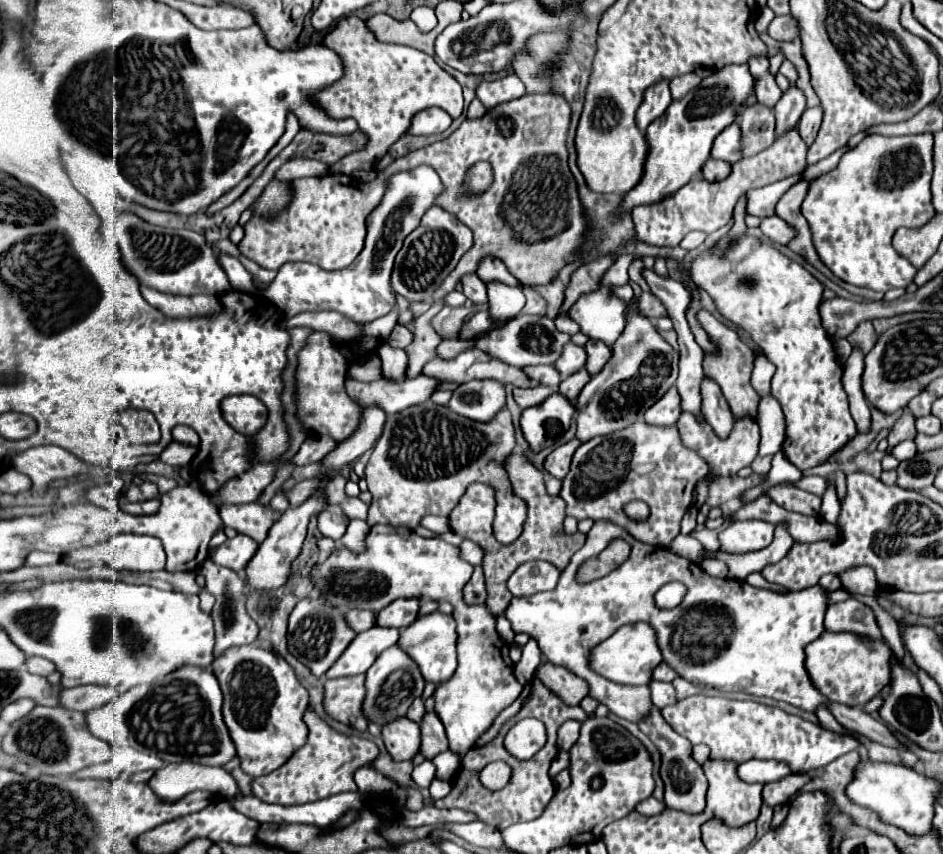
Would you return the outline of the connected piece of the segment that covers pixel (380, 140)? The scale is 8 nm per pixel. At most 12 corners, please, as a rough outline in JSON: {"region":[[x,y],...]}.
{"region":[[349,16],[323,40],[345,76],[317,94],[368,147],[329,168],[370,170],[411,118],[463,112],[433,56],[381,44]]}

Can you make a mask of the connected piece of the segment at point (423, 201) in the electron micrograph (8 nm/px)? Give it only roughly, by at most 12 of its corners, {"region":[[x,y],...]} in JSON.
{"region":[[429,166],[393,174],[349,268],[285,264],[263,296],[285,318],[389,314],[405,236],[443,182]]}

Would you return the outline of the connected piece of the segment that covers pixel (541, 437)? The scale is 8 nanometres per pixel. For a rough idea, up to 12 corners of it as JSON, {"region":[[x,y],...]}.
{"region":[[551,394],[523,410],[521,428],[533,452],[569,430],[573,402]]}

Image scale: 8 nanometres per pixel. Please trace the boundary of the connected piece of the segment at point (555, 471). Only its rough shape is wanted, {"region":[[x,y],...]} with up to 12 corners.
{"region":[[577,438],[555,448],[545,470],[563,480],[581,442]]}

